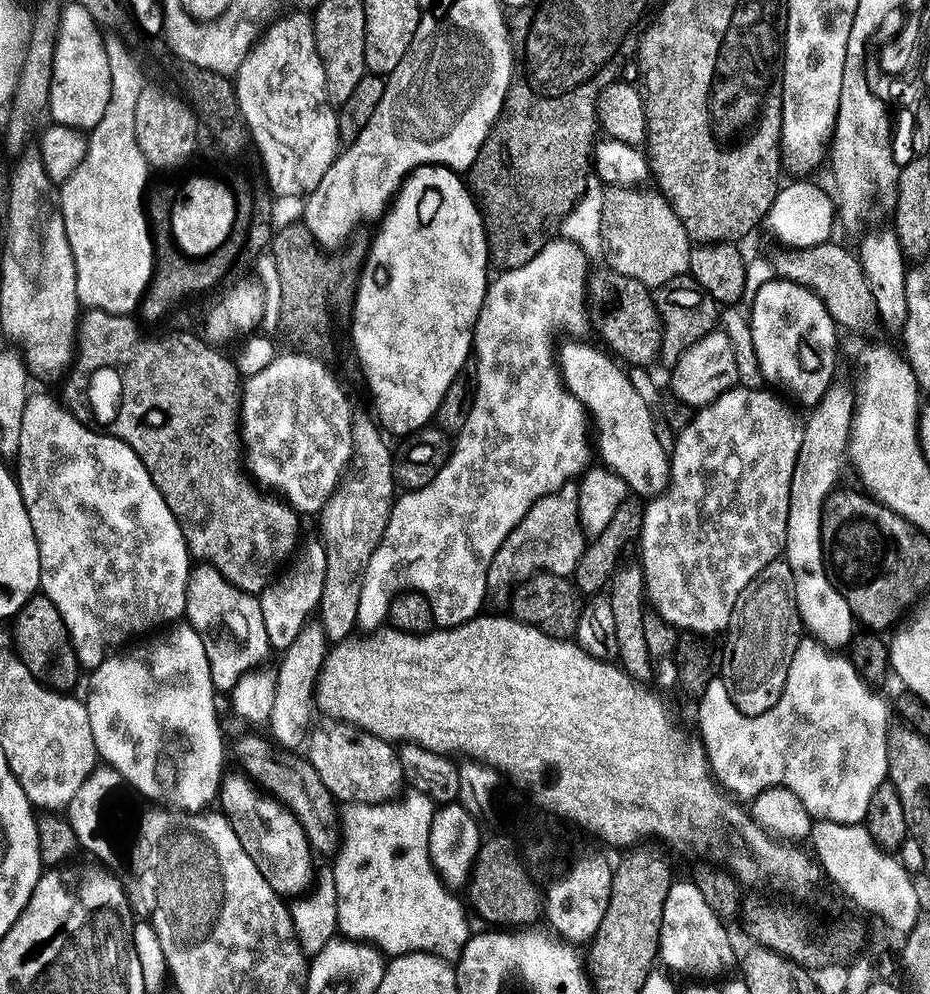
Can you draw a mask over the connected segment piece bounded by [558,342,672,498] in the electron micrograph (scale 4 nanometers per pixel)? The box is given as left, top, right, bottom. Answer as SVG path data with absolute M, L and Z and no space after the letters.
M568 342L565 348L563 345L559 349L558 358L562 376L572 376L572 380L580 380L584 396L588 396L588 403L584 408L589 413L593 412L598 420L598 450L604 454L603 463L617 476L621 476L637 497L658 497L668 491L672 482L672 465L670 452L662 448L655 433L657 417L654 410L631 384L629 373L620 369L621 365L611 355L603 356L598 349L590 348L584 343L586 342Z

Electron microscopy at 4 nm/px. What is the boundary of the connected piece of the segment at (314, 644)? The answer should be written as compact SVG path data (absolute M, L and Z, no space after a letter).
M321 621L307 623L283 653L282 664L277 667L277 692L271 712L270 730L279 742L288 748L300 749L307 743L314 713L314 695L330 656L330 639Z

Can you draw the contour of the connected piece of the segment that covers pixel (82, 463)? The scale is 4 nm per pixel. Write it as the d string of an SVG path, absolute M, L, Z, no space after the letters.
M32 394L29 395L22 414L22 446L18 457L19 464L18 478L26 478L26 480L18 480L19 484L26 484L26 486L20 486L20 492L26 492L26 496L22 496L22 502L26 506L26 514L30 514L30 522L34 526L34 534L40 551L40 588L43 595L47 596L50 602L54 602L64 623L67 639L81 665L84 663L88 670L94 670L103 660L108 659L110 654L115 653L121 646L127 645L129 643L127 640L131 636L140 636L143 632L153 631L152 633L155 633L165 626L175 625L185 619L188 611L188 577L193 570L192 562L188 558L190 557L188 539L184 537L184 532L174 518L170 506L166 506L166 498L162 498L158 486L154 486L154 478L150 478L142 458L134 454L130 445L122 442L117 436L105 434L95 427L83 424L71 415L57 397L55 400L52 396Z

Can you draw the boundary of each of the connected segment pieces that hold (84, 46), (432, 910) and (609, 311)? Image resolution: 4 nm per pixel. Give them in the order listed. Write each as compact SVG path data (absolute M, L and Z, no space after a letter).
M77 2L63 9L48 104L50 115L53 116L51 119L55 123L91 130L102 122L102 114L106 114L106 106L110 106L111 98L110 58L107 56L105 37L101 25L89 10Z
M341 843L334 857L337 884L339 929L350 938L373 945L384 954L408 955L410 952L460 954L469 947L470 922L463 904L445 885L435 869L428 872L388 872L388 868L372 868L372 860L364 860L364 852L348 852Z
M604 270L601 276L591 277L590 300L594 305L595 319L596 316L600 319L600 330L605 340L621 361L629 360L629 365L632 366L652 366L652 363L660 360L660 348L664 344L664 326L660 311L656 308L653 289L634 278Z

